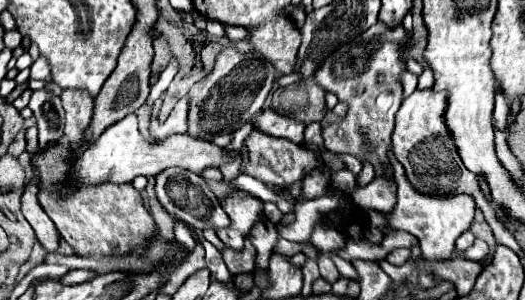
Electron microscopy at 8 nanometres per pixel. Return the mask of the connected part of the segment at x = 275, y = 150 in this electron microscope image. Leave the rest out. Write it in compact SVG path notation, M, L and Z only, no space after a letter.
M251 131L251 135L247 137L247 149L249 149L249 157L251 157L251 163L247 165L245 173L249 173L251 177L263 181L263 183L277 183L279 187L287 187L289 183L297 183L301 181L311 169L319 167L321 165L321 159L315 151L303 147L303 145L293 145L291 141L287 139L281 139L281 137L269 137L261 131Z

